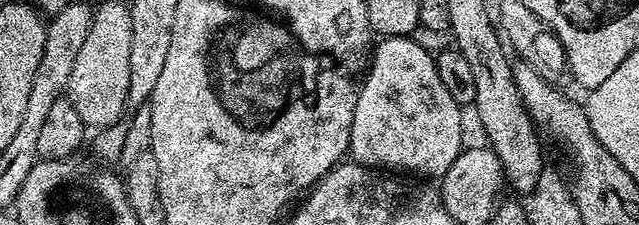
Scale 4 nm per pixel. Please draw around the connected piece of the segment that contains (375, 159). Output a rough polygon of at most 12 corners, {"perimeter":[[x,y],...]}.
{"perimeter":[[415,38],[380,39],[350,159],[442,178],[463,112]]}

